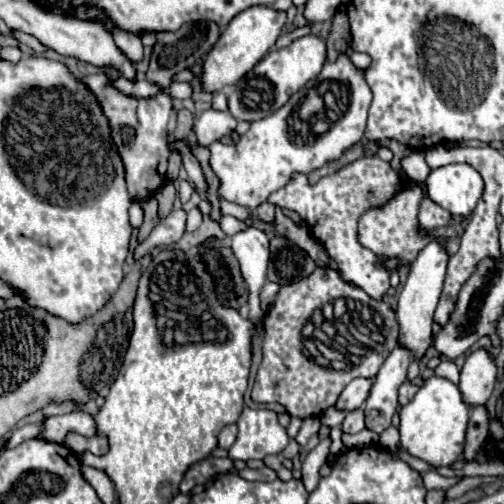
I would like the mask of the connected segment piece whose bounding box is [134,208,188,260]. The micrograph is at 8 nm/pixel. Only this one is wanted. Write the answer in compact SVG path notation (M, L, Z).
M172 210L170 216L166 216L148 236L148 240L144 240L142 244L136 246L134 250L134 260L140 260L144 254L148 254L152 248L156 246L170 246L174 242L178 242L182 238L182 234L186 232L186 212L180 210Z

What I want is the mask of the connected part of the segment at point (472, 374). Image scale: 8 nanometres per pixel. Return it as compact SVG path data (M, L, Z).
M486 348L474 350L460 370L460 390L470 406L486 404L496 382L496 362Z

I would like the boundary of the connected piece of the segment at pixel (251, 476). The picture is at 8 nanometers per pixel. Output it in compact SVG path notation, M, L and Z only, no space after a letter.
M244 468L244 470L240 470L238 472L242 478L246 478L246 480L258 480L258 482L272 482L272 480L276 480L278 476L276 476L276 472L274 470L270 470L270 468L258 468L258 470L250 470L250 468Z

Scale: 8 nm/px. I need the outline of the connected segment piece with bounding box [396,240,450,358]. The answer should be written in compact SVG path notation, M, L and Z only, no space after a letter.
M430 240L414 258L408 280L398 296L398 322L400 322L400 344L406 348L412 348L414 358L422 358L428 350L428 344L432 342L432 316L442 292L444 276L446 276L446 264L448 264L448 248L444 248L438 240Z

